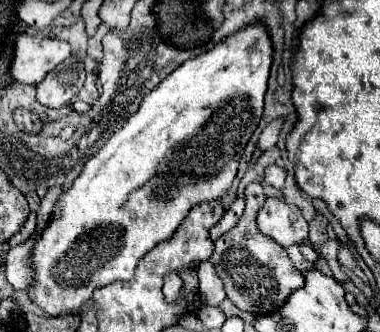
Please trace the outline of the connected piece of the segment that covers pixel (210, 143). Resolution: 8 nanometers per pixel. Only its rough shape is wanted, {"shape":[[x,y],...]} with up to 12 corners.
{"shape":[[248,24],[168,74],[60,196],[28,298],[78,314],[220,200],[272,66]]}

